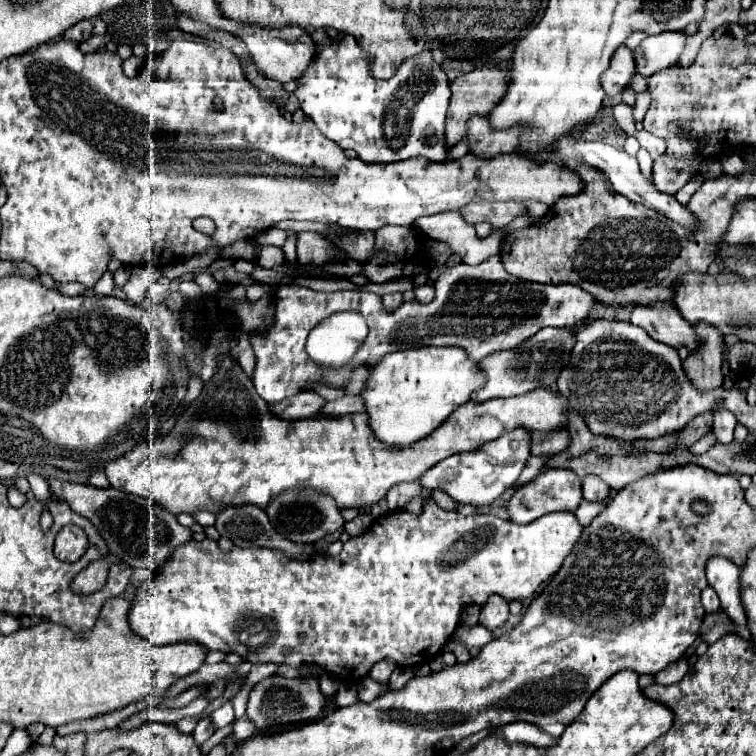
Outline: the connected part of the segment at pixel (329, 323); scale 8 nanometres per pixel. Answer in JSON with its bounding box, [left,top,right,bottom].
[307,312,368,370]

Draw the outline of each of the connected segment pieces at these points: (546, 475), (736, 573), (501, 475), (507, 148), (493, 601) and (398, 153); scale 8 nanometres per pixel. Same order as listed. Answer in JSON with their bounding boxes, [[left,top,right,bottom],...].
[[507,468,583,524],[707,556,747,625],[419,426,531,506],[467,114,527,158],[479,594,509,630],[293,34,451,164]]

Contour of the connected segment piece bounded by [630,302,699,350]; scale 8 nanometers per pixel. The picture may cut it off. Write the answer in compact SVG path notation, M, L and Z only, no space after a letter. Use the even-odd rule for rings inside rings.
M659 302L653 306L637 306L631 310L630 322L647 330L653 340L679 348L685 344L693 350L699 340L695 336L693 326L679 314L673 302ZM681 342L681 344L679 344Z

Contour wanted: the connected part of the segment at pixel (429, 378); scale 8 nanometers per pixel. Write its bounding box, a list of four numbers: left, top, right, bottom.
[363,346,487,446]

